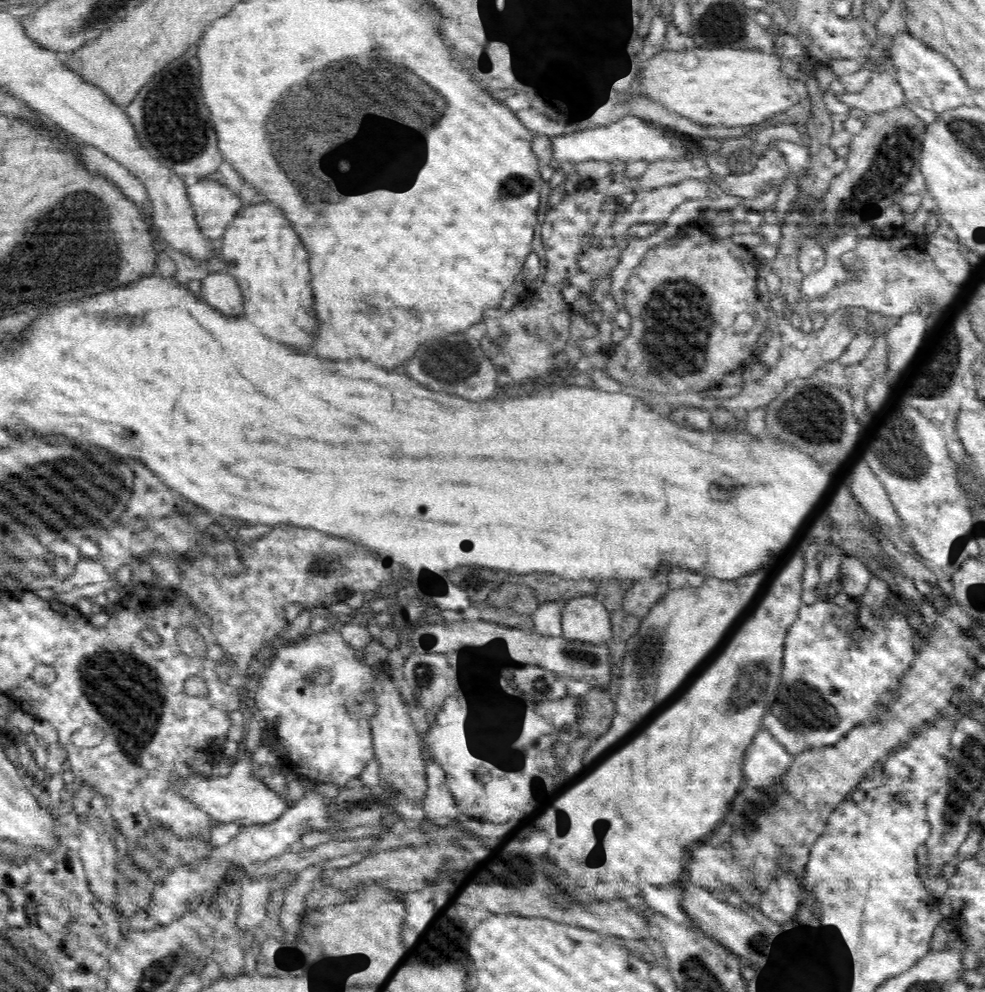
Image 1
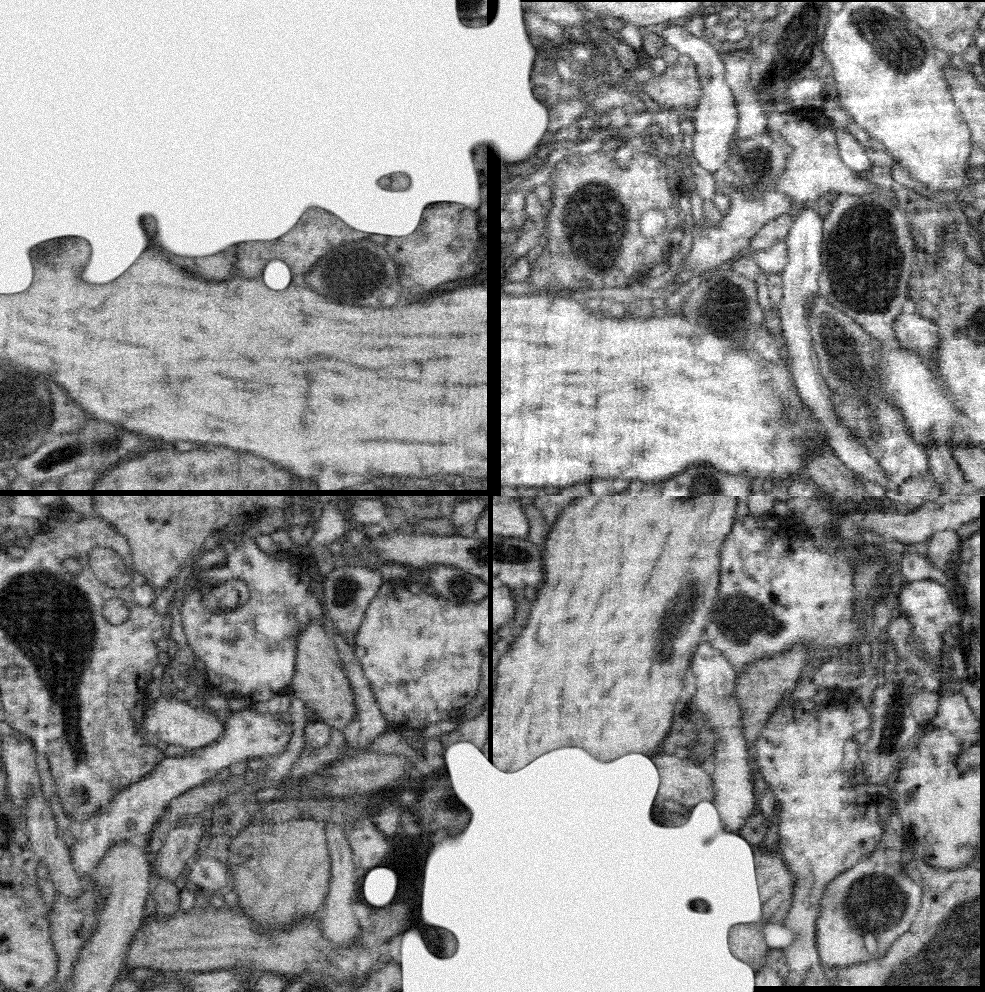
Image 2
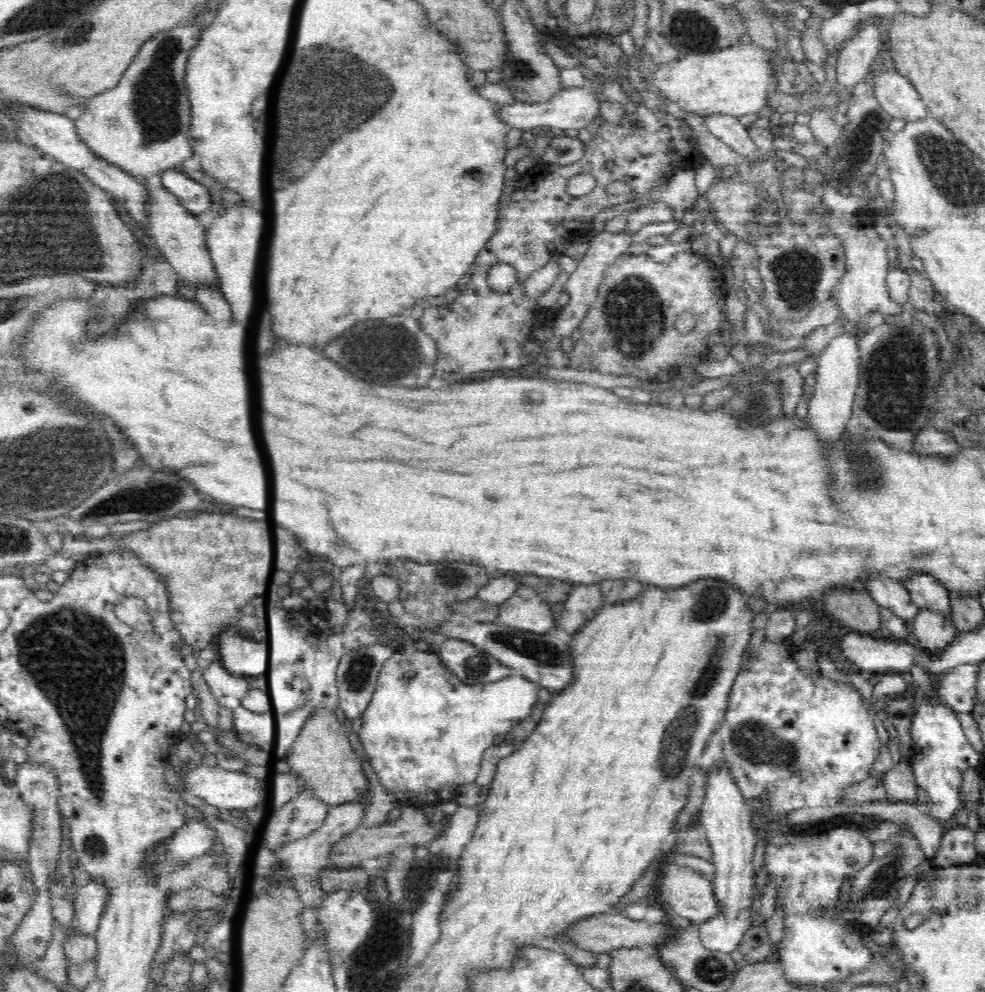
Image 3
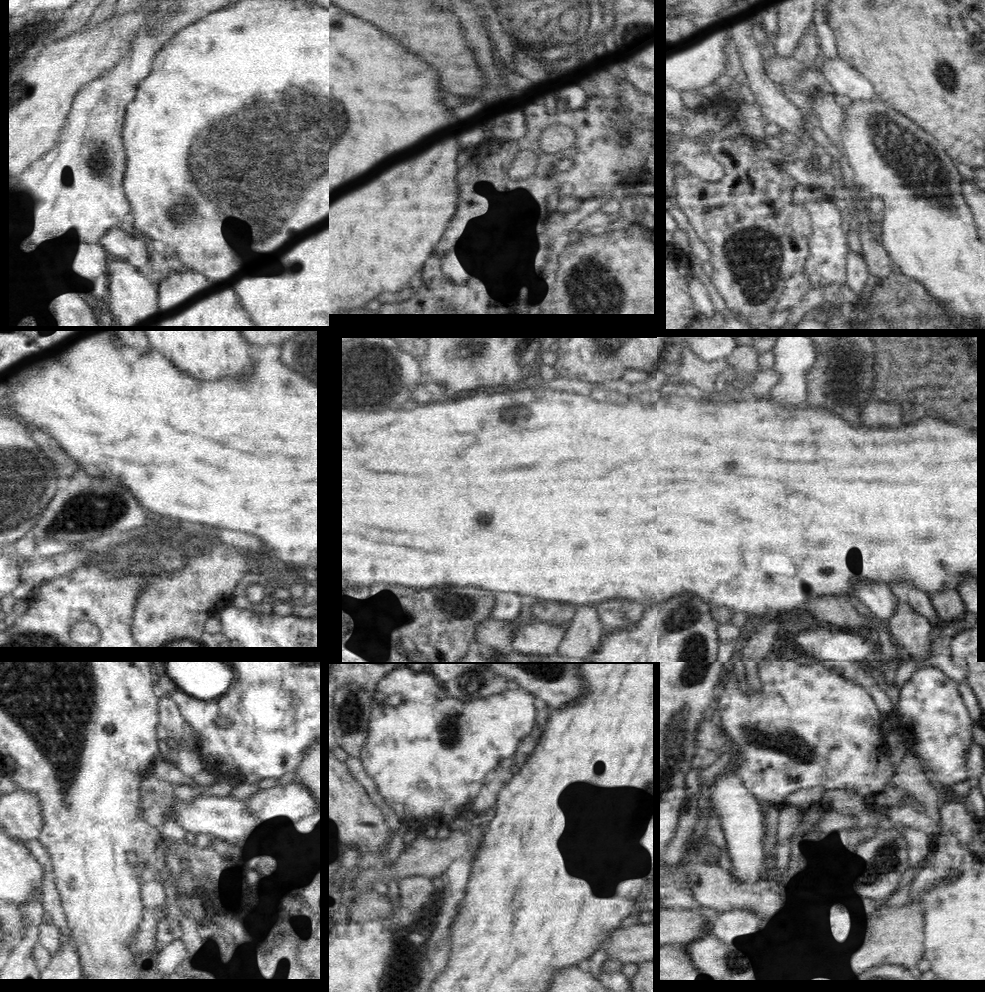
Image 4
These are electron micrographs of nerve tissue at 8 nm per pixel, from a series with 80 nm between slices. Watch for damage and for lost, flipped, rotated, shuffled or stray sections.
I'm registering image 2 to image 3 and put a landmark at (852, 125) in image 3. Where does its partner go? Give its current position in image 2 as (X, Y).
(793, 11)

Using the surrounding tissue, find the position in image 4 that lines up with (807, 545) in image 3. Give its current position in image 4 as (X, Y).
(776, 541)

